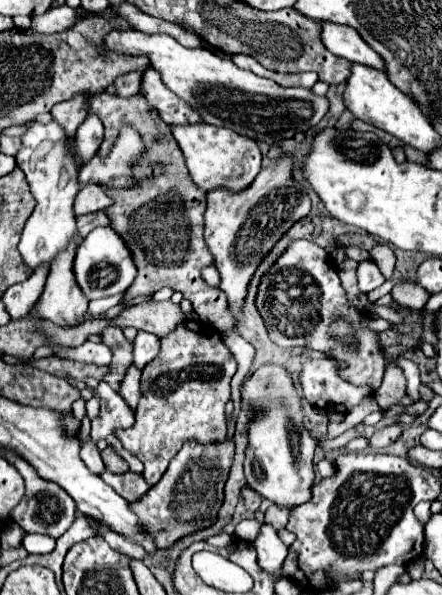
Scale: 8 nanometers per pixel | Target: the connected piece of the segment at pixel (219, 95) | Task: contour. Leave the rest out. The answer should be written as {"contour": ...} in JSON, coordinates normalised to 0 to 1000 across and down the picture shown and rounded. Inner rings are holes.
{"contour":[[[303,45],[299,49],[253,49],[235,62],[235,76],[249,86],[267,86],[276,92],[326,92],[326,96],[335,96],[339,99],[339,113],[362,123],[367,139],[389,156],[412,163],[466,207],[516,213],[516,217],[525,217],[525,220],[534,220],[534,224],[543,224],[552,230],[566,230],[566,234],[584,230],[584,234],[606,237],[606,240],[656,234],[674,220],[692,220],[692,217],[710,213],[733,197],[733,190],[742,187],[738,163],[715,163],[715,160],[701,156],[701,150],[683,150],[683,146],[647,150],[647,146],[638,146],[638,143],[629,143],[629,139],[620,139],[611,133],[575,126],[570,119],[538,116],[520,99],[493,96],[475,82],[425,82],[425,79],[412,79],[398,66],[389,66],[385,59],[371,59],[371,55],[335,59],[335,55],[321,55],[321,52],[303,49]]]}

